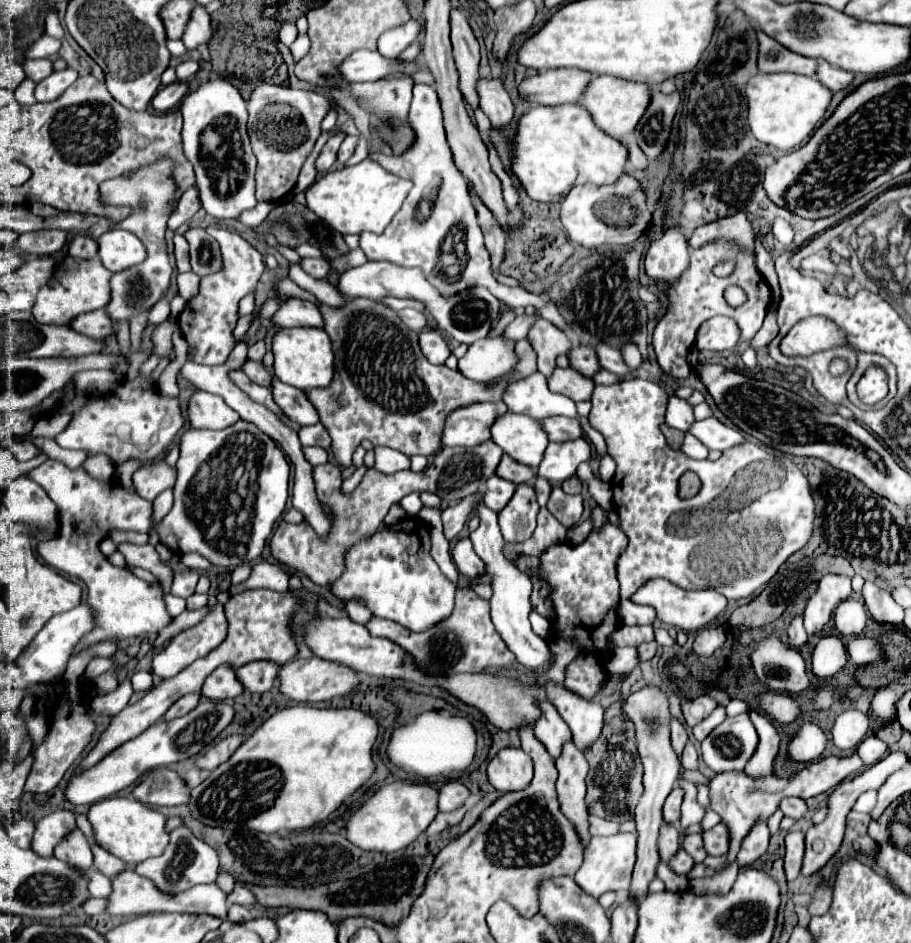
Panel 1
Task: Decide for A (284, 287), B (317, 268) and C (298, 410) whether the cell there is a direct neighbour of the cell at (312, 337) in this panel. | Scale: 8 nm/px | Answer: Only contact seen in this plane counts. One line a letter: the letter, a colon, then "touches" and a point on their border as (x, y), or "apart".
A: apart
B: apart
C: touches (289, 384)

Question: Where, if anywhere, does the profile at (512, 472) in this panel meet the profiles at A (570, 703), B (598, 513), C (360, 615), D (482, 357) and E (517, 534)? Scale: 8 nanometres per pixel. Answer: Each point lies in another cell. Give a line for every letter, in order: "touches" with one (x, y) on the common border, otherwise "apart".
A: apart
B: apart
C: apart
D: apart
E: touches (525, 482)

